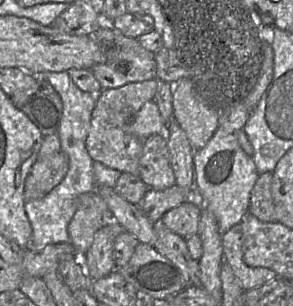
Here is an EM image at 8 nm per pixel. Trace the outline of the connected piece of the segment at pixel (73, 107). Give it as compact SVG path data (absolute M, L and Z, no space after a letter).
M67 72L42 73L59 94L62 101L62 118L58 130L61 151L68 159L68 169L62 181L45 197L26 201L24 210L32 227L32 239L27 249L40 250L49 244L69 241L68 225L77 211L77 198L96 190L96 186L114 188L121 172L93 162L86 149L86 138L90 130L91 115L98 99L97 93L80 90Z

